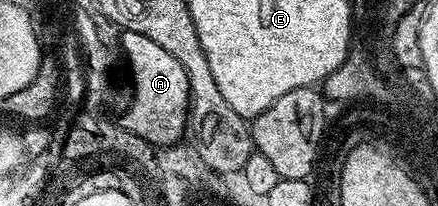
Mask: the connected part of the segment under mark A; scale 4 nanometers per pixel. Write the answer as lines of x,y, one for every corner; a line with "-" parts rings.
122,31
121,54
131,65
131,78
135,81
135,99
131,107
123,114
121,125
129,133
135,133
155,148
178,143
189,126
189,103
191,89
185,76
185,68
157,44
157,40
149,40
149,36
141,36
137,32

